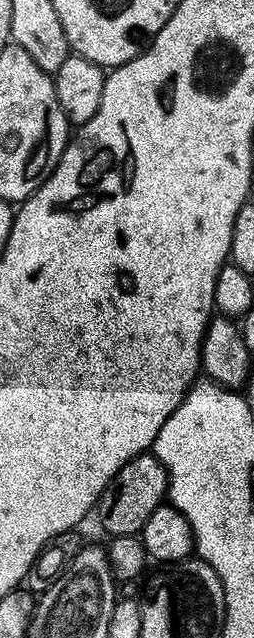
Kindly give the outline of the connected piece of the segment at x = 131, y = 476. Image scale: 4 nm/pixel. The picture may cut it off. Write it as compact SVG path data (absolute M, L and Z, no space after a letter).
M151 452L139 453L132 457L114 475L114 479L104 489L98 502L100 525L113 538L125 539L131 533L139 534L146 519L154 515L159 505L165 504L168 495L168 473L162 463Z

